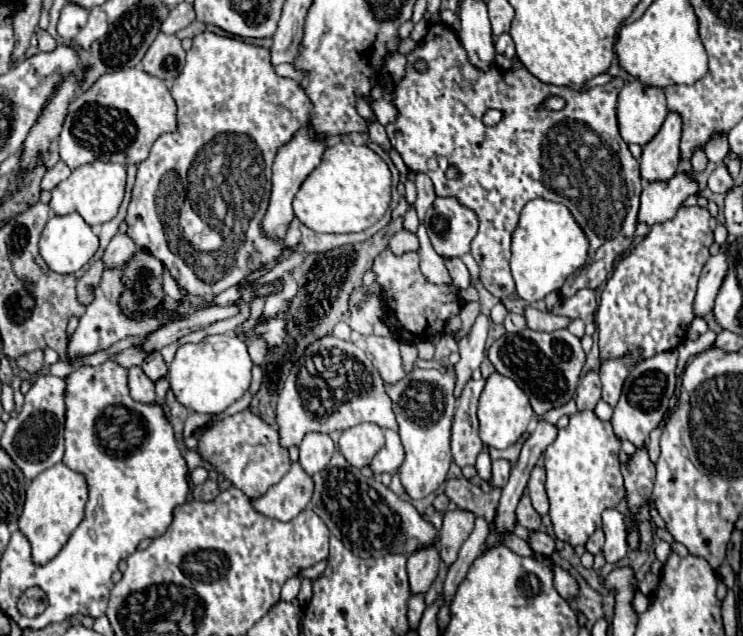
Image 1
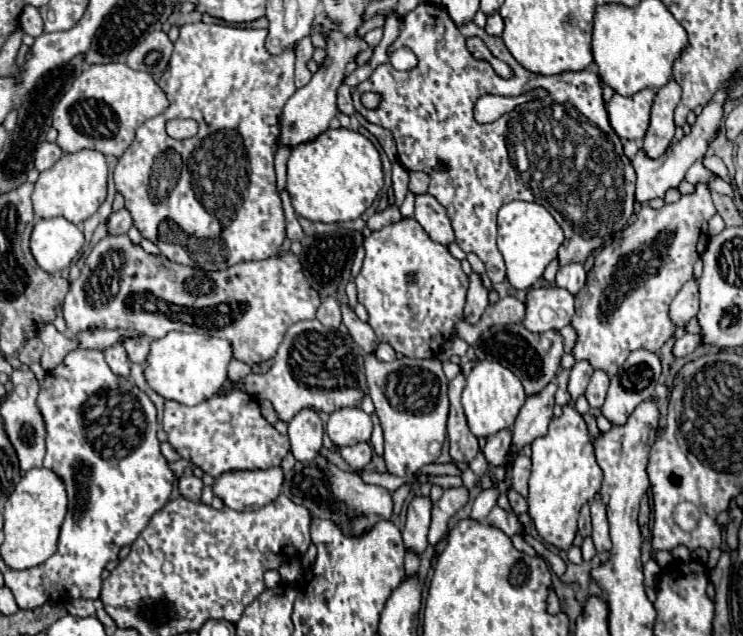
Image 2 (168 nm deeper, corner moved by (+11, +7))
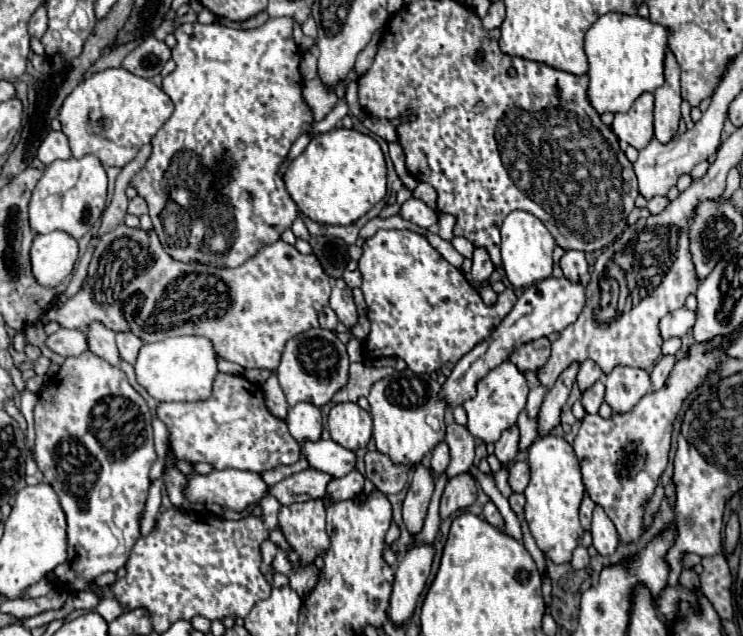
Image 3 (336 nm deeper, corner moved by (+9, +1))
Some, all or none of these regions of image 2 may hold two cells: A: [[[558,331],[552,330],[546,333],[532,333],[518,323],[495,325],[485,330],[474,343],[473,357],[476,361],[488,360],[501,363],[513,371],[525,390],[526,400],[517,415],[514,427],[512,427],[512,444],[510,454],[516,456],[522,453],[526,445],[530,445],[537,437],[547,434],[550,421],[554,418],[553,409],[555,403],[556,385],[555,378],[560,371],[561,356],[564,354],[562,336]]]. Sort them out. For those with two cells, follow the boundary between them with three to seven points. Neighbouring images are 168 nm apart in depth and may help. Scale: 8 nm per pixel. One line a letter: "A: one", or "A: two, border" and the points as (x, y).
A: two, border (554, 381), (550, 381), (536, 393), (526, 396)

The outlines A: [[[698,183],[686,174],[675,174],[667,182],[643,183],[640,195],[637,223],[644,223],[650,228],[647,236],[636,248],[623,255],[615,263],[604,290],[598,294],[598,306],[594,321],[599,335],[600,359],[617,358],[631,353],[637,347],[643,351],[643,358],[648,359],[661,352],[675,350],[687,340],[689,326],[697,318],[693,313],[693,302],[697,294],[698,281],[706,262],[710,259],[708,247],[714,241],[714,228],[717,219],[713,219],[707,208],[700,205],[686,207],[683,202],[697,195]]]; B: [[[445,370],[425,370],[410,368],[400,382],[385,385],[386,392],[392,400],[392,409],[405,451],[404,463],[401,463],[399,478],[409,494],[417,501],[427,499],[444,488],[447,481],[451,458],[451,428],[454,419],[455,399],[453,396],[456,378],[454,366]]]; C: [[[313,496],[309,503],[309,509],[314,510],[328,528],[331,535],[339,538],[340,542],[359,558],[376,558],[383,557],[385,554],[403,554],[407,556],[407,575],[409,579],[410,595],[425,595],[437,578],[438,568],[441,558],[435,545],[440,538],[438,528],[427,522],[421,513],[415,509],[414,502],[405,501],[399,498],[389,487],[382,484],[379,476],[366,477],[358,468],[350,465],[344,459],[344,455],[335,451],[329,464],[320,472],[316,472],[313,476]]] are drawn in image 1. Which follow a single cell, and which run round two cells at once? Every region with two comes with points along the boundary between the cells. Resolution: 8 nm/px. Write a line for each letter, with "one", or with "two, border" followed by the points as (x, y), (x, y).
A: two, border (682, 204), (670, 219), (654, 223), (650, 227)
B: one
C: two, border (434, 546), (423, 547), (407, 557)

